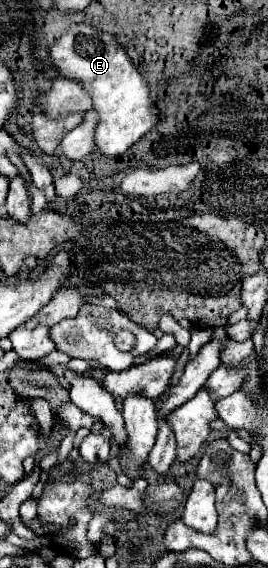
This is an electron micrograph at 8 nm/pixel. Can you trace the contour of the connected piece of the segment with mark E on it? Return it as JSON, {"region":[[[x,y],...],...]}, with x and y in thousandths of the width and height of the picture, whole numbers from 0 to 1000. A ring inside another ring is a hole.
{"region":[[[313,40],[269,44],[187,86],[187,107],[224,136],[291,143],[336,164],[343,188],[366,199],[351,262],[388,276],[448,276],[590,217],[590,202],[560,199],[575,178],[560,178],[560,157],[537,136],[500,121],[448,76],[403,58],[373,58]]]}

